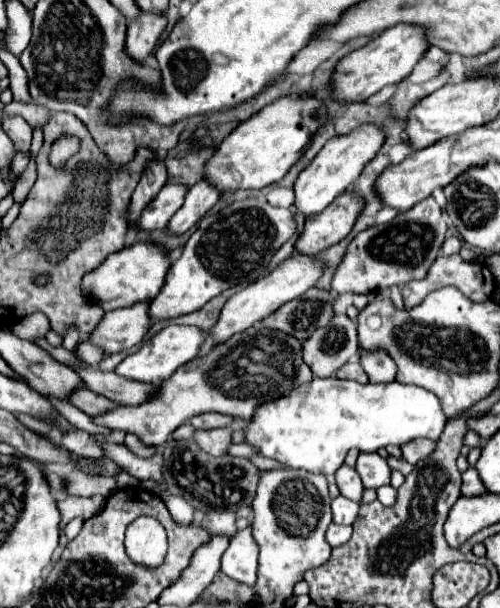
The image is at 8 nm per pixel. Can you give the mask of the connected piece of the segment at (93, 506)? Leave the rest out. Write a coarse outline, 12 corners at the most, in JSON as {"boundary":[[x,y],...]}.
{"boundary":[[72,497],[58,499],[60,531],[70,519],[86,521],[104,509],[106,499]]}

